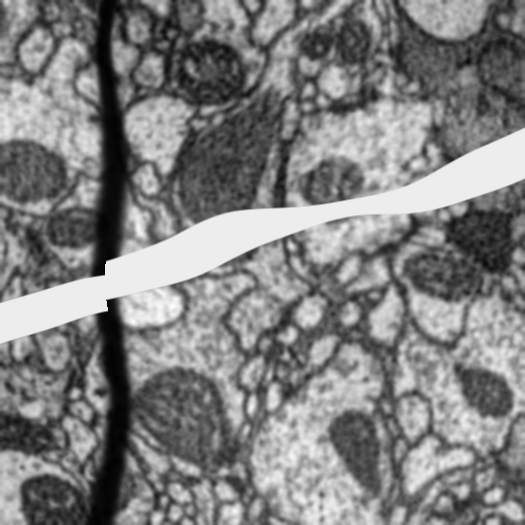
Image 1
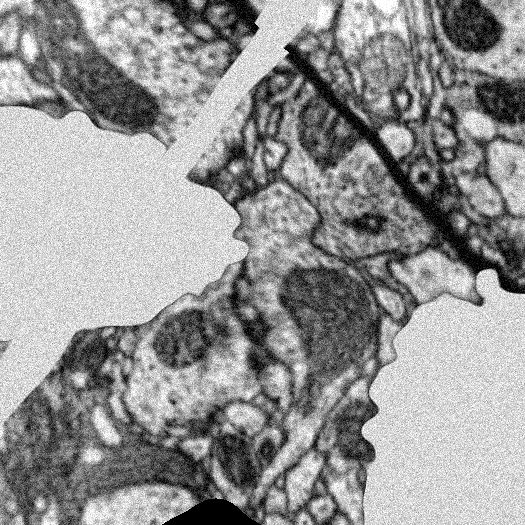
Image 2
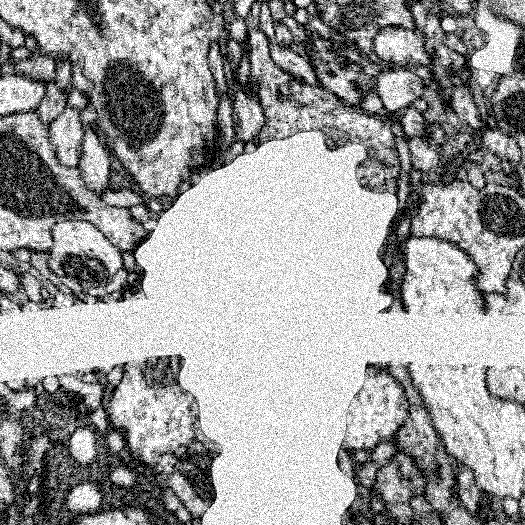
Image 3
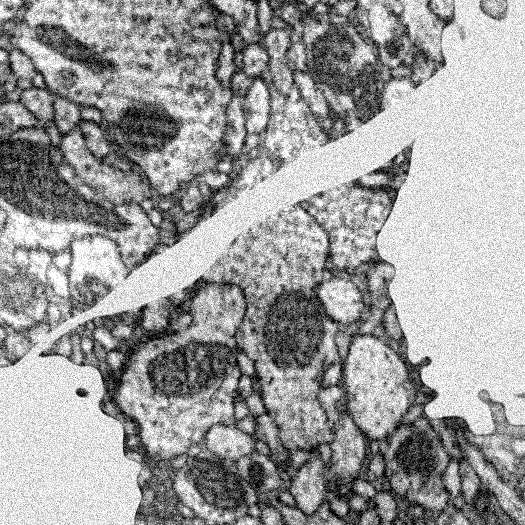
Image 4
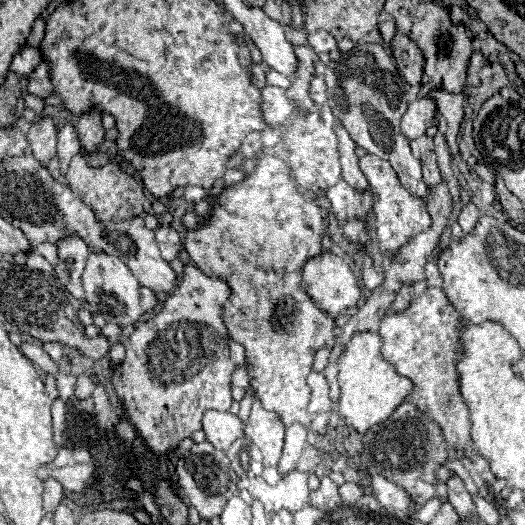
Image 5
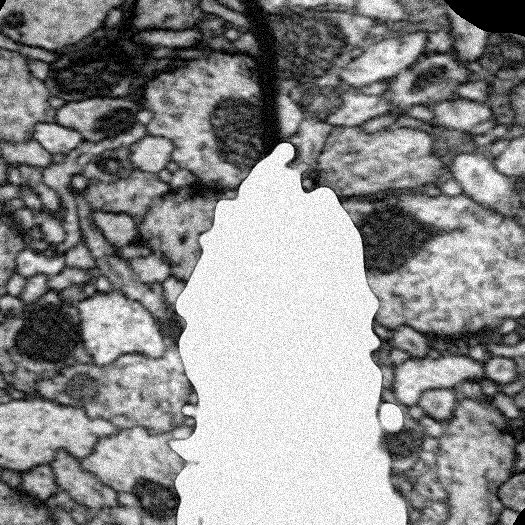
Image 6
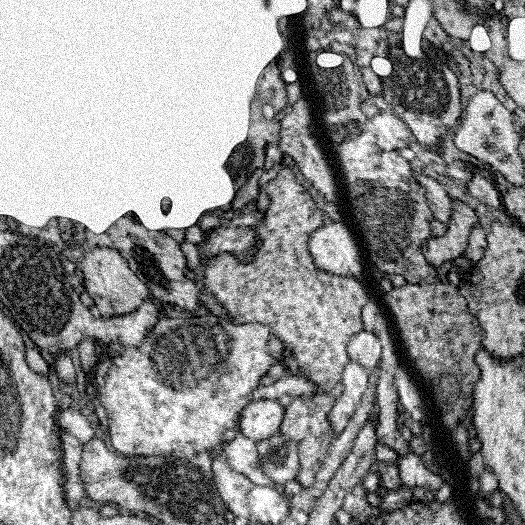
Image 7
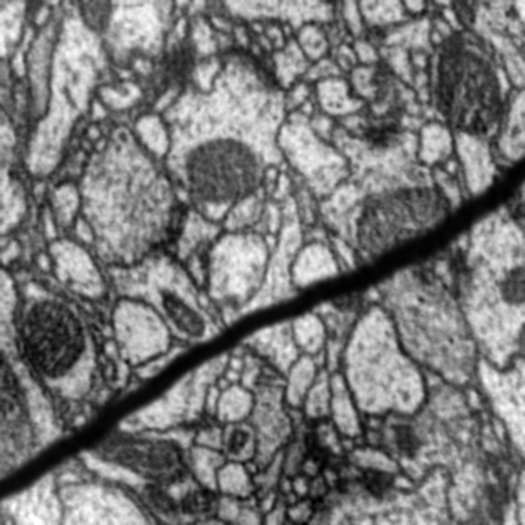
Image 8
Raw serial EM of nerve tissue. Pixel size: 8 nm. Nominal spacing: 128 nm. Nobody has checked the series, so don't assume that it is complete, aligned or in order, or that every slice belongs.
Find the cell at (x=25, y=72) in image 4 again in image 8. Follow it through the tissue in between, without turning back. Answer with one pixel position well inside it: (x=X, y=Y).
(x=124, y=96)

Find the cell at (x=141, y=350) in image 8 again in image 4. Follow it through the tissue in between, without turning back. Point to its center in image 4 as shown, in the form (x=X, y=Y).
(x=97, y=276)

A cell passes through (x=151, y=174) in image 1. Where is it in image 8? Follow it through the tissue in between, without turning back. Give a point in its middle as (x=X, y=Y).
(x=315, y=268)

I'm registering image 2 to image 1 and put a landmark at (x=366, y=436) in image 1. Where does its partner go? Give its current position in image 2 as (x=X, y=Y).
(x=99, y=95)

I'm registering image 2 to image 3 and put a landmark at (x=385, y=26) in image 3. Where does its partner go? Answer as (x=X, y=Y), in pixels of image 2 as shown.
(x=399, y=80)

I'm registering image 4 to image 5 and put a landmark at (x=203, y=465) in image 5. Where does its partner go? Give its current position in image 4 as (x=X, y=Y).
(x=210, y=472)

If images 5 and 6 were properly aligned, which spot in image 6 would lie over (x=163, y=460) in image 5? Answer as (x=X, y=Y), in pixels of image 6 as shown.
(x=138, y=82)

